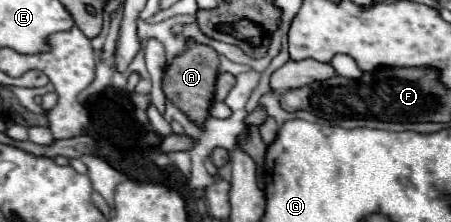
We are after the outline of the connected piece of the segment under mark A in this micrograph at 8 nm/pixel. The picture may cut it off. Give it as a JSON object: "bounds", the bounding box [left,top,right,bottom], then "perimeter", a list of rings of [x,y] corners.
{"bounds":[163,43,219,123],"perimeter":[[[189,43],[187,51],[175,57],[165,75],[163,75],[163,91],[165,95],[183,111],[191,121],[203,123],[209,107],[213,103],[213,93],[215,93],[215,81],[217,81],[217,67],[219,67],[219,55],[207,47],[207,45],[197,45]]]}

